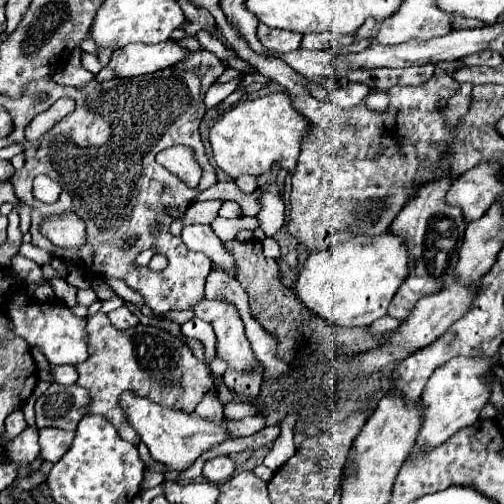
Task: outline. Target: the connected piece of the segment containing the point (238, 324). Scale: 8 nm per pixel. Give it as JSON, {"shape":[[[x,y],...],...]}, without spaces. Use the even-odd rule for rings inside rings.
{"shape":[[[220,298],[204,299],[200,304],[192,306],[190,310],[196,312],[198,318],[212,324],[218,338],[216,354],[222,356],[230,368],[246,370],[256,364],[256,356],[244,334],[242,318],[232,302],[220,300]]]}

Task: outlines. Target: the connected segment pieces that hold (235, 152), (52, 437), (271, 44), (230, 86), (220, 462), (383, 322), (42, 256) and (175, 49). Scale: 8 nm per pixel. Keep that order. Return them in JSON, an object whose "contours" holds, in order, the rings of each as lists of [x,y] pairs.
{"contours":[[[[280,92],[280,98],[246,100],[224,112],[210,128],[210,144],[216,166],[222,168],[230,178],[238,178],[244,174],[260,176],[272,166],[294,174],[304,134],[308,134],[308,122],[304,122],[302,114],[296,114],[288,92]]],[[[40,428],[40,456],[50,462],[58,462],[72,444],[74,434],[60,428]]],[[[258,24],[258,38],[268,50],[278,53],[287,53],[300,49],[302,34],[290,30],[278,30],[264,24]]],[[[238,80],[228,82],[228,84],[222,84],[222,86],[216,86],[216,84],[210,86],[210,90],[206,92],[206,98],[204,98],[206,108],[214,108],[216,104],[220,104],[226,96],[230,96],[236,90],[236,84],[238,84]]],[[[218,456],[204,464],[204,476],[214,484],[224,482],[232,472],[234,472],[234,462],[228,456]]],[[[384,316],[384,318],[380,318],[380,320],[376,320],[374,324],[372,324],[372,332],[376,334],[376,336],[380,336],[380,334],[384,334],[384,332],[388,332],[388,330],[396,330],[402,321],[392,318],[392,316]]],[[[23,243],[19,248],[19,254],[35,261],[38,265],[50,264],[52,261],[52,255],[42,250],[32,243]]],[[[164,40],[158,44],[128,44],[122,50],[114,50],[108,60],[108,68],[112,68],[116,76],[152,74],[180,62],[184,54],[186,50],[174,40]]]]}

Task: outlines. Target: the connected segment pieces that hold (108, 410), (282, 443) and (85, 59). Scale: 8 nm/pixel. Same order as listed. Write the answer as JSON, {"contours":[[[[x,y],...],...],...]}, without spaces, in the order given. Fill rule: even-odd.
{"contours":[[[[98,312],[88,318],[86,324],[88,334],[88,360],[76,364],[78,370],[78,386],[90,392],[88,414],[104,416],[120,434],[120,438],[138,444],[138,434],[130,428],[124,414],[118,408],[118,396],[124,390],[132,390],[138,396],[150,398],[152,402],[164,404],[168,408],[182,410],[192,414],[198,402],[202,400],[206,390],[214,390],[210,380],[210,370],[202,362],[198,362],[192,350],[168,330],[162,330],[154,324],[138,324],[130,330],[116,330],[106,314]]],[[[294,411],[284,418],[281,425],[282,432],[280,432],[278,440],[272,444],[272,450],[268,452],[268,456],[264,458],[264,464],[266,464],[268,468],[278,470],[278,468],[280,468],[282,464],[286,464],[286,460],[296,452],[294,442],[292,442],[292,430],[297,416],[298,413]]],[[[82,52],[82,66],[86,70],[90,70],[92,74],[98,74],[100,72],[100,60],[96,58],[96,54],[88,54],[88,52]]]]}

